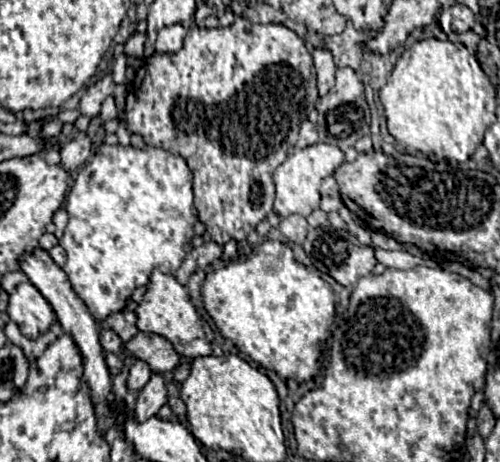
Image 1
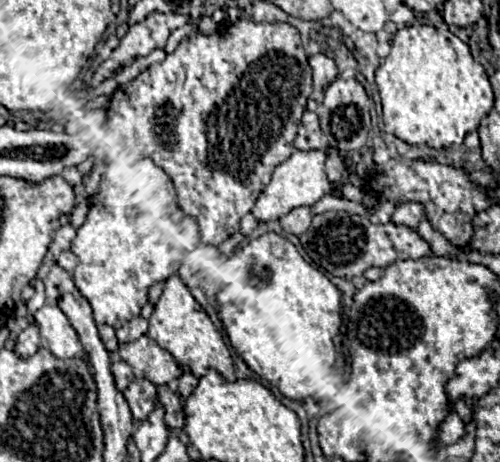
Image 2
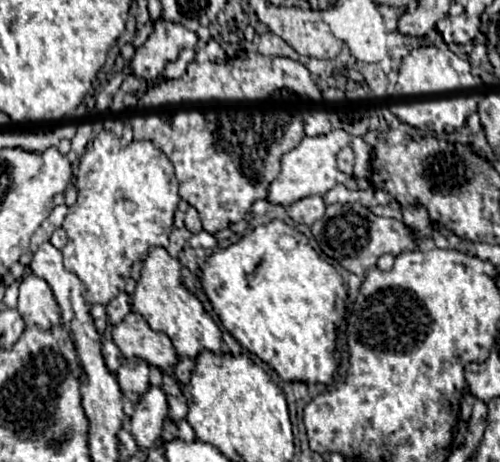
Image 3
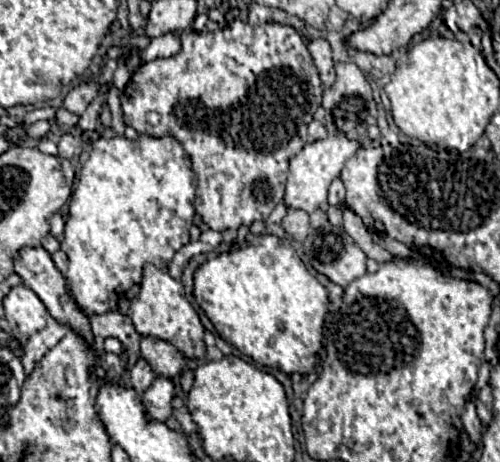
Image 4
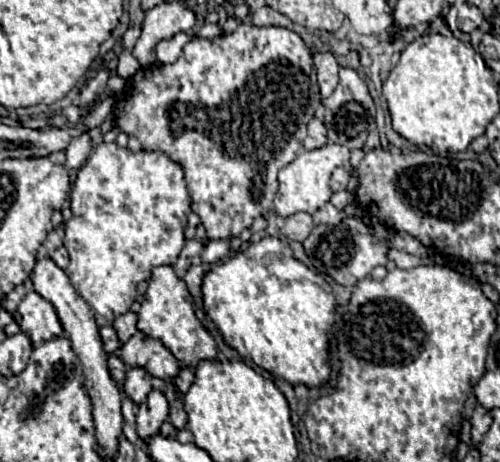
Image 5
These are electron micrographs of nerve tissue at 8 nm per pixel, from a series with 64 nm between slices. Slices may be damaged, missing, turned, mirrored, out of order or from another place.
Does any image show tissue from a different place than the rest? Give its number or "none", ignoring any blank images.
none

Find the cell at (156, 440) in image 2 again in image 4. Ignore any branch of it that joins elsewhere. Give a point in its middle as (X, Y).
(158, 400)

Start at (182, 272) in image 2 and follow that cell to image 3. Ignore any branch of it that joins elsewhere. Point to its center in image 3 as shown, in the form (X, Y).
(180, 236)

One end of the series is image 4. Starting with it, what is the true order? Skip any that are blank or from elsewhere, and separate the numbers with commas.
4, 1, 5, 3, 2

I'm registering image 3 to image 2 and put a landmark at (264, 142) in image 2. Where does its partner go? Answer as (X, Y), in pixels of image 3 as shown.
(270, 131)

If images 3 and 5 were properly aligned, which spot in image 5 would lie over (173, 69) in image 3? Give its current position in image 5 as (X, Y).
(170, 53)

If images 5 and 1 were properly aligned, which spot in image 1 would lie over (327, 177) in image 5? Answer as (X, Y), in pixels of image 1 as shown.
(317, 180)

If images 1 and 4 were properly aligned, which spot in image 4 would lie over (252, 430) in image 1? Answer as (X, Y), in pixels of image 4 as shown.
(262, 438)

